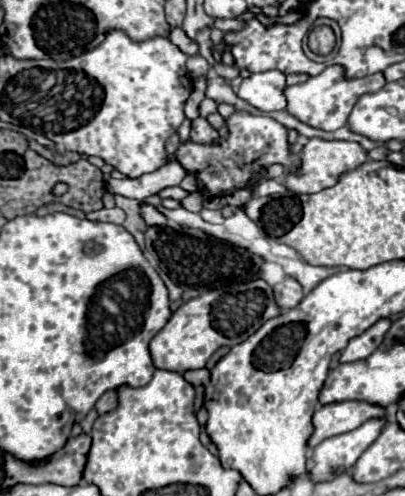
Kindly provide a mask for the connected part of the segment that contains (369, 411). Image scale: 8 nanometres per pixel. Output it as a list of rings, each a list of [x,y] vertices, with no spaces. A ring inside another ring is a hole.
[[[357,400],[319,406],[313,414],[313,434],[307,444],[309,444],[309,448],[315,448],[325,438],[351,432],[351,430],[359,428],[359,424],[363,424],[375,416],[385,418],[385,410],[381,406],[373,406],[367,402],[357,402]]]

